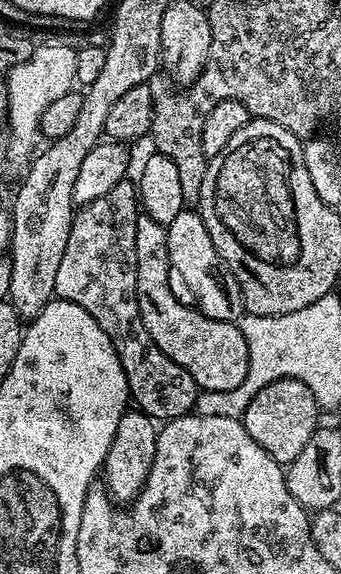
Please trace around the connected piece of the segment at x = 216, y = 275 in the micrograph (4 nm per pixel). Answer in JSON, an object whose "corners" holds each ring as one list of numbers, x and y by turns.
{"corners":[[199,211,180,212,178,218,174,218,174,222,166,227,166,250,170,254,171,271,178,277,179,283,181,280,192,291,191,299,195,307,215,320,239,321,245,315,242,290,234,274,230,274,230,270,222,262,218,250,214,250,214,241,210,239,206,222,202,222]]}

